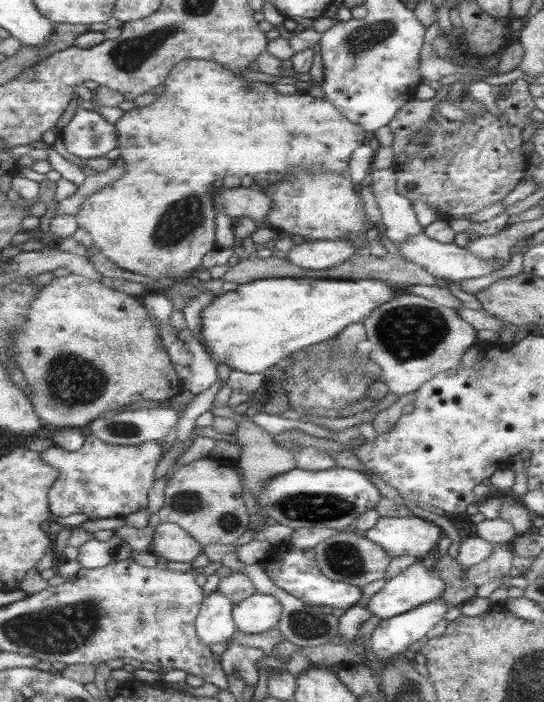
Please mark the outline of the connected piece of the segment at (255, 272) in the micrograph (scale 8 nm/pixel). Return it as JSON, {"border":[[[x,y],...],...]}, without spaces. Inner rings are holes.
{"border":[[[273,255],[267,258],[253,256],[240,259],[239,263],[230,266],[221,277],[221,282],[235,282],[240,285],[252,280],[285,278],[285,276],[303,278],[301,267],[297,268],[286,258]]]}

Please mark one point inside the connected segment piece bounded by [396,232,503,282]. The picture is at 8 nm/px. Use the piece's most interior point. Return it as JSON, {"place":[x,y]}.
{"place":[443,261]}

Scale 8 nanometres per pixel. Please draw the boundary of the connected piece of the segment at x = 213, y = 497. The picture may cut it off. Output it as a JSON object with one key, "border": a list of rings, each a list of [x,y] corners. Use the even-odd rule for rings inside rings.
{"border":[[[203,457],[201,462],[193,462],[193,466],[189,468],[191,472],[197,470],[197,474],[187,474],[183,472],[183,466],[180,466],[177,474],[170,475],[164,486],[163,505],[149,515],[148,525],[171,522],[182,528],[201,546],[211,543],[232,544],[243,532],[249,530],[250,523],[241,497],[240,474],[231,463],[216,463],[207,457]],[[191,476],[197,476],[197,480],[191,480]]]}

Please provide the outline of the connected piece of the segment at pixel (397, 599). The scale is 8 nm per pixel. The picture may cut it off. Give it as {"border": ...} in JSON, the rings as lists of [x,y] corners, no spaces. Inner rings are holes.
{"border":[[[416,561],[385,581],[383,587],[369,598],[366,609],[370,616],[388,619],[440,598],[443,589],[444,582],[433,574],[431,568],[426,569]]]}

